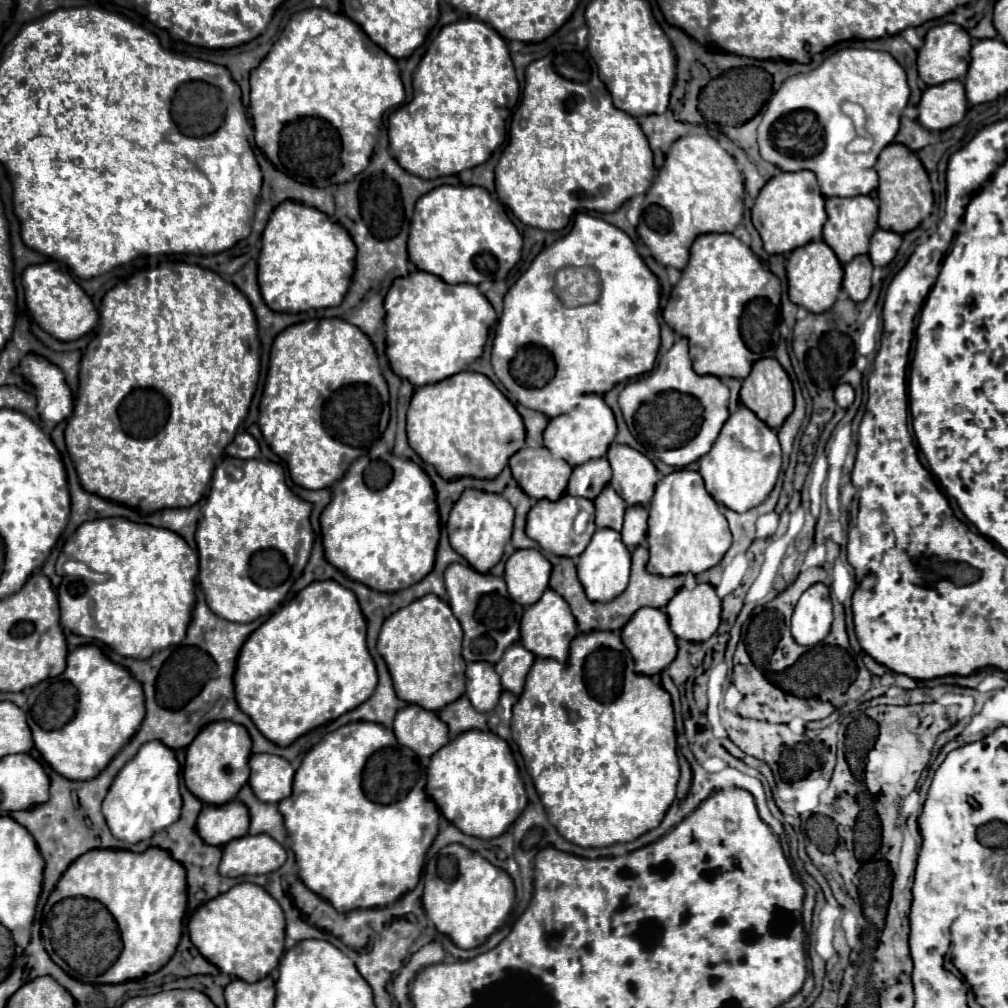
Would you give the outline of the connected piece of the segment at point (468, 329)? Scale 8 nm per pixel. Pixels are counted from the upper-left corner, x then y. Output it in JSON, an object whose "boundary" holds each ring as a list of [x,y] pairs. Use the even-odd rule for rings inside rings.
{"boundary":[[[415,271],[393,281],[385,295],[387,357],[393,373],[421,387],[465,371],[481,357],[497,313],[487,297],[469,283],[449,285],[437,275]]]}

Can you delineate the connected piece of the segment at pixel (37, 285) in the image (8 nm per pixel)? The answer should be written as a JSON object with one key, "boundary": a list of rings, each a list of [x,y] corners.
{"boundary":[[[47,261],[41,265],[29,265],[23,271],[23,287],[25,287],[25,301],[33,319],[39,323],[41,329],[51,333],[59,341],[79,339],[85,333],[89,333],[99,321],[99,315],[89,295],[73,281],[69,269],[63,263]]]}

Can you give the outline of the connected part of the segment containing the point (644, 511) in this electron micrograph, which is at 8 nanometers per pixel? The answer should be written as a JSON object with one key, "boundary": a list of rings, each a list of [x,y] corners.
{"boundary":[[[643,505],[627,507],[627,515],[625,515],[625,523],[623,523],[621,535],[623,535],[623,543],[629,549],[635,549],[637,545],[645,543],[647,517],[649,517],[649,509],[647,507],[643,507]]]}

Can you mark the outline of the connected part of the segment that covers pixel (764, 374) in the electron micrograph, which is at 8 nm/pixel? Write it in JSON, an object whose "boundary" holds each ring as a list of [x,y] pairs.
{"boundary":[[[773,357],[755,363],[751,375],[743,381],[739,397],[771,429],[779,429],[793,411],[793,387],[789,375]]]}

